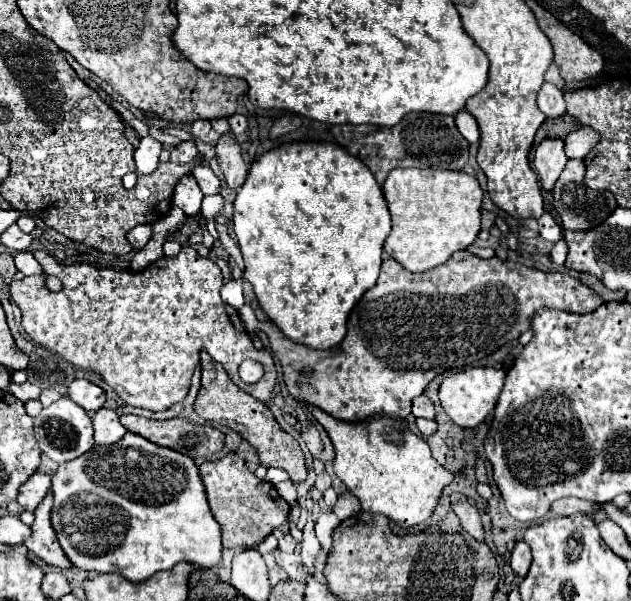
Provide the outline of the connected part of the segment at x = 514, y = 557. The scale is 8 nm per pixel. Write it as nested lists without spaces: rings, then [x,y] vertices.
[[[516,542],[514,550],[510,554],[510,566],[512,566],[512,570],[518,576],[526,576],[528,574],[528,568],[530,568],[530,562],[532,562],[532,554],[530,554],[528,544]]]

